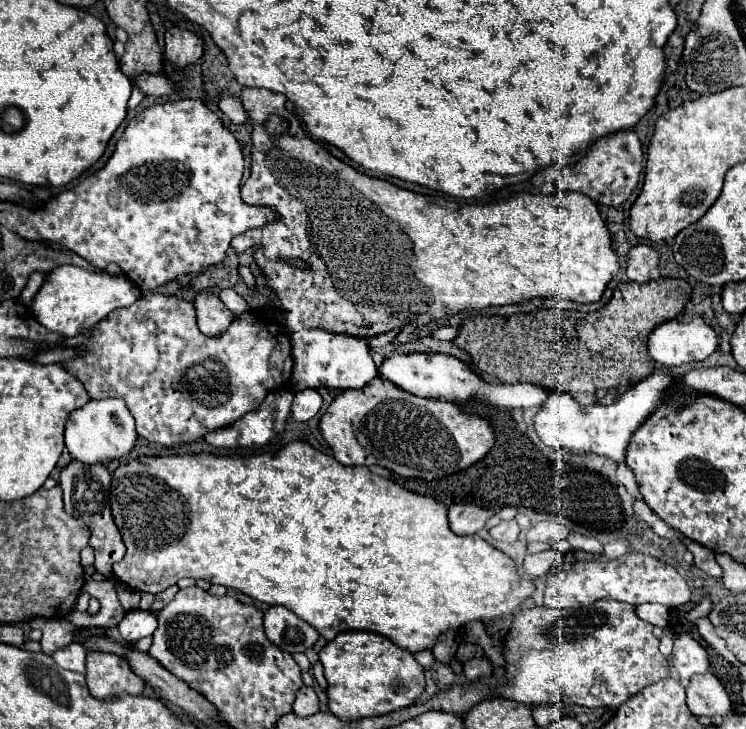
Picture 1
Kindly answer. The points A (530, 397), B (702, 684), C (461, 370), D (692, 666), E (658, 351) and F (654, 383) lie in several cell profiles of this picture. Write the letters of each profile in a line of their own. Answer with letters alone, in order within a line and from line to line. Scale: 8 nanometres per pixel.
A C
B
D
E
F

